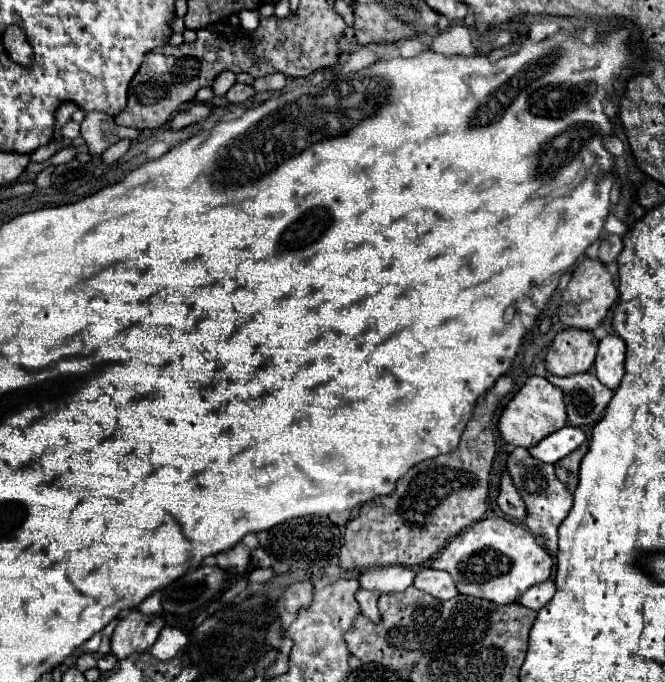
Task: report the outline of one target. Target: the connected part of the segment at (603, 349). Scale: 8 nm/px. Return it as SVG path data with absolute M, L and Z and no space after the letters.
M608 334L604 340L600 340L594 368L596 378L610 390L616 390L620 386L622 376L626 374L624 356L626 356L626 344L616 334Z

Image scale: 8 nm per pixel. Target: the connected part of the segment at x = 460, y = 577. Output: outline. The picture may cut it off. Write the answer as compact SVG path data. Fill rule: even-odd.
M500 516L484 518L454 536L430 564L434 570L448 572L460 594L494 604L516 602L530 586L546 582L552 574L552 566L554 560L548 550L544 550L526 528Z

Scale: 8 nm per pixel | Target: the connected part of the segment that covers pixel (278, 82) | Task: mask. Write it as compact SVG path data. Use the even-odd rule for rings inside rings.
M282 73L271 74L271 76L266 76L266 78L260 78L260 80L256 80L256 88L260 90L260 92L264 92L264 90L271 90L279 92L286 86L287 76Z

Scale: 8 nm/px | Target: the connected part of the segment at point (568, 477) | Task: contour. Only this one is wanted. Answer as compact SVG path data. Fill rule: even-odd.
M584 442L582 446L578 446L572 454L568 454L566 458L562 458L560 462L556 462L556 476L570 490L574 490L576 484L578 484L578 468L580 468L580 462L582 462L582 458L584 458L586 452L588 452L588 442Z

